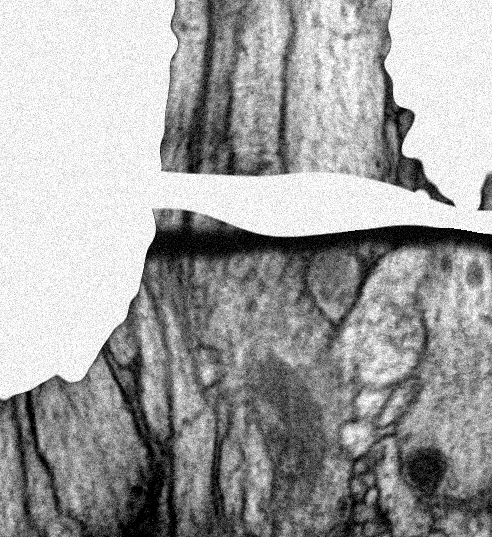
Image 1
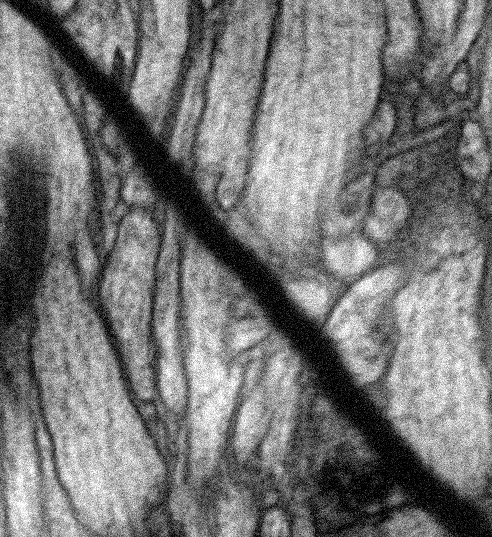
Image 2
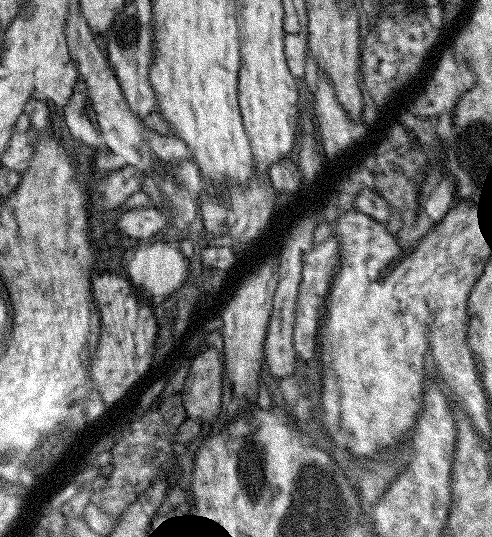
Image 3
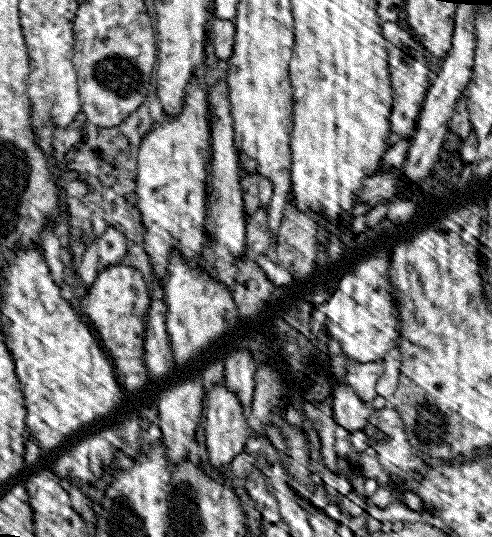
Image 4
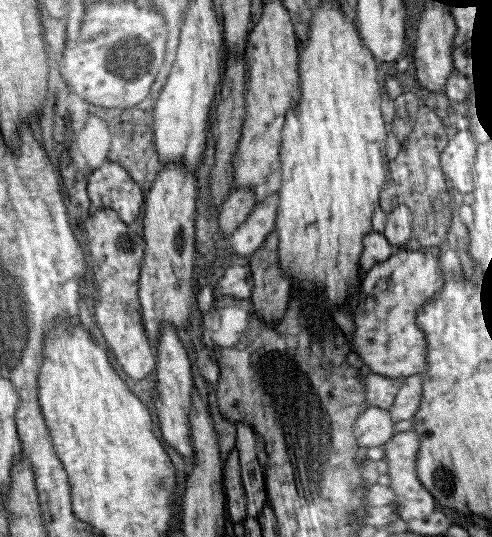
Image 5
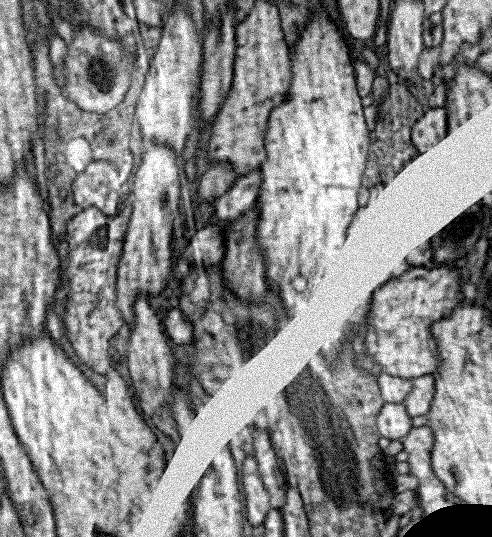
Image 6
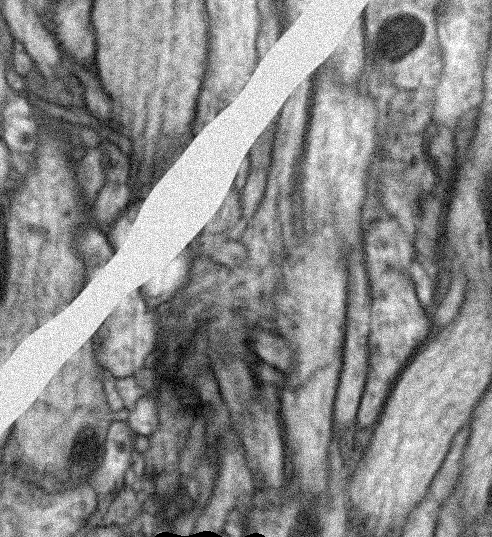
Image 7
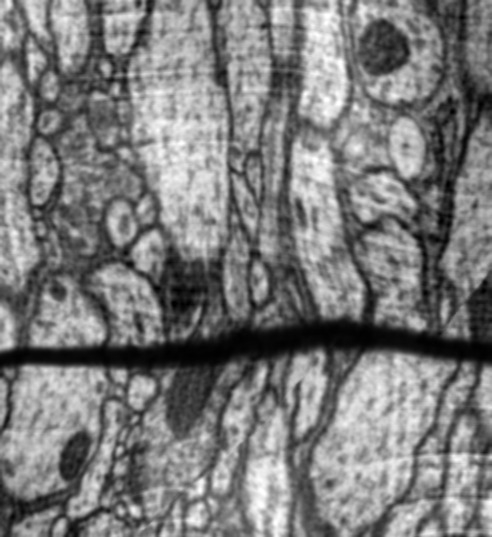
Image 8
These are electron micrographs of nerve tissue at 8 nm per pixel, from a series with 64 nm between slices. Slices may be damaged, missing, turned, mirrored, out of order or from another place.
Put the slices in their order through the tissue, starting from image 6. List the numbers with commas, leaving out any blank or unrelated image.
6, 5, 8, 1, 2, 7, 4, 3

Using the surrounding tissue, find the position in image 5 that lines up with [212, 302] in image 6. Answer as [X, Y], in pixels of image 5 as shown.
[237, 341]

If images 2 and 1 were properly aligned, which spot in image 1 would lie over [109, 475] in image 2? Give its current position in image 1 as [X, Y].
[88, 449]

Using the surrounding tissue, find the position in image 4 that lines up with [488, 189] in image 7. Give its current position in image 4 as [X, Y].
[20, 172]

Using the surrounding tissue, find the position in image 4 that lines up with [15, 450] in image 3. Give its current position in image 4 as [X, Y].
[458, 410]

